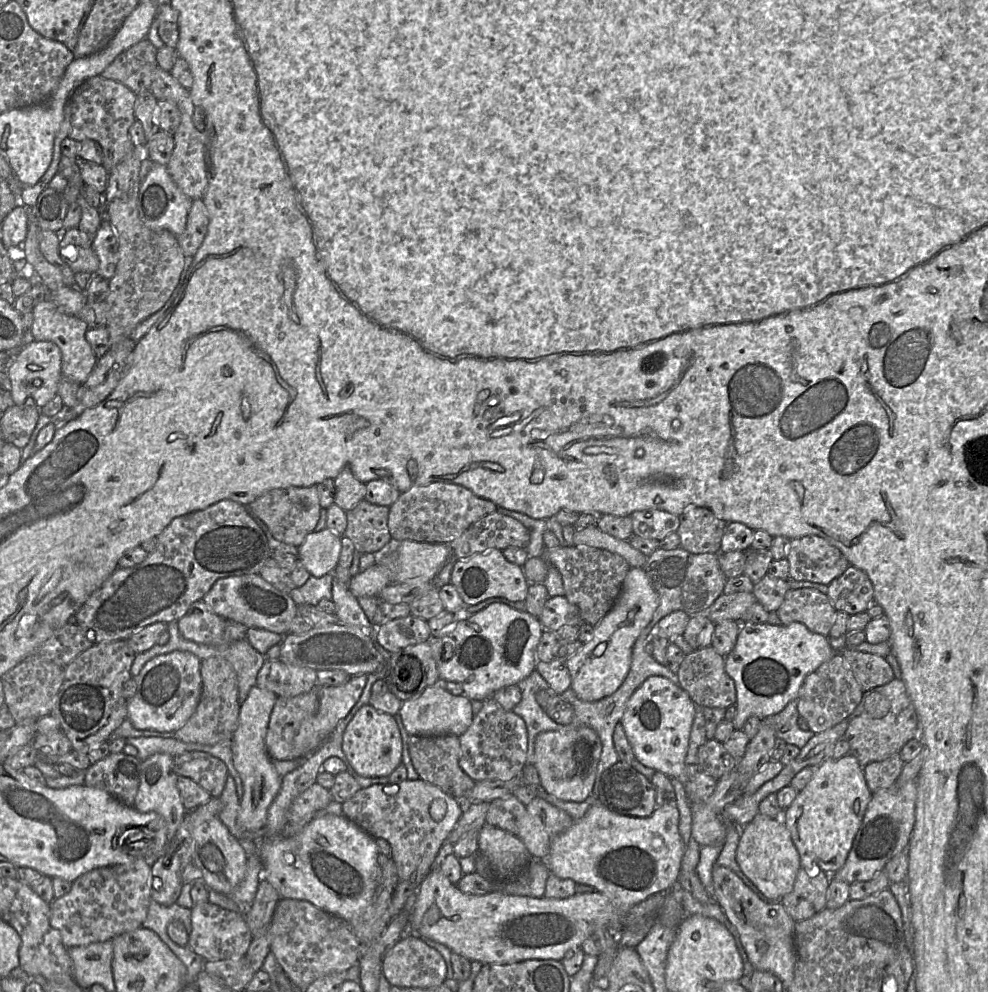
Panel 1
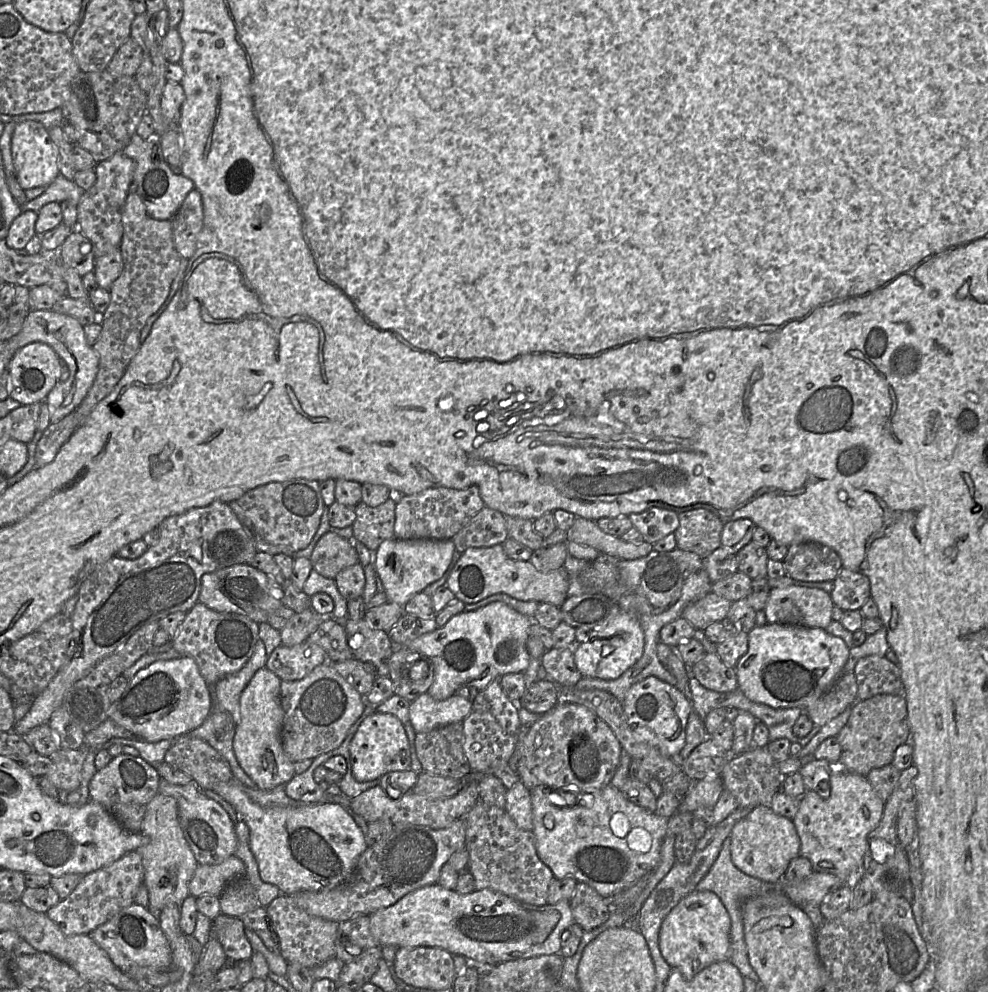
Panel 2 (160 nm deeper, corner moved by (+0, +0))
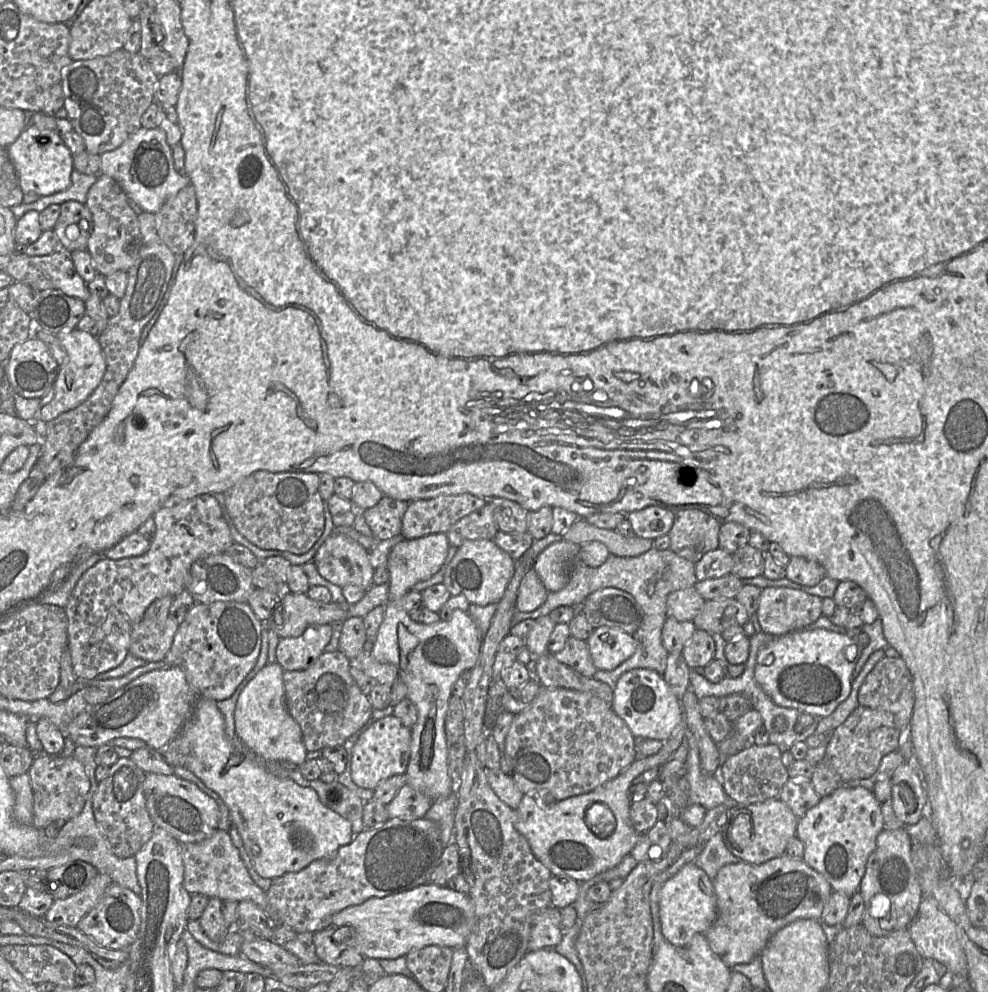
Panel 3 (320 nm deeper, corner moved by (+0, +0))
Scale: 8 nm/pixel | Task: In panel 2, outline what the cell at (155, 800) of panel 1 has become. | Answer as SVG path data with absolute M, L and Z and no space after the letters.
M157 793L148 803L141 826L141 833L149 842L136 849L139 852L144 874L144 885L148 891L149 912L158 917L162 909L171 903L180 904L190 895L188 884L198 866L197 861L184 837L178 820L177 801Z

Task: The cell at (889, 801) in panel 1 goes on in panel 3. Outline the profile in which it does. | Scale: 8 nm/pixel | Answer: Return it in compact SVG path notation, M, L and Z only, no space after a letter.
M787 853L761 864L744 861L724 865L713 880L716 894L716 919L704 933L711 949L731 967L752 961L759 956L771 936L787 924L798 919L821 919L826 902L833 889L819 872L804 860L793 859Z

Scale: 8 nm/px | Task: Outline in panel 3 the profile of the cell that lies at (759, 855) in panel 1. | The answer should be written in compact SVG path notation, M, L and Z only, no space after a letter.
M778 797L753 804L737 804L728 809L728 821L722 830L729 851L744 862L761 864L786 853L789 841L796 836L799 818Z

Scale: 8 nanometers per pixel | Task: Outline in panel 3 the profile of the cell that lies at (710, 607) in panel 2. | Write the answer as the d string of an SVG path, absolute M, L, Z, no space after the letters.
M694 587L674 591L666 601L667 617L678 621L693 621L702 611L705 602Z

